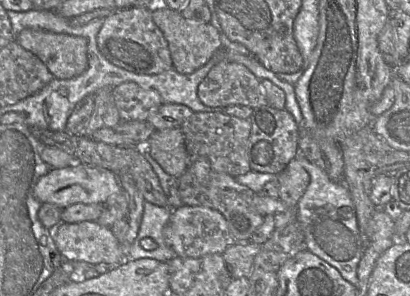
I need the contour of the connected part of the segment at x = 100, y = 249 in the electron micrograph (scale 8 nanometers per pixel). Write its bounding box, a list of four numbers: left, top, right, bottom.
[49,221,127,267]

